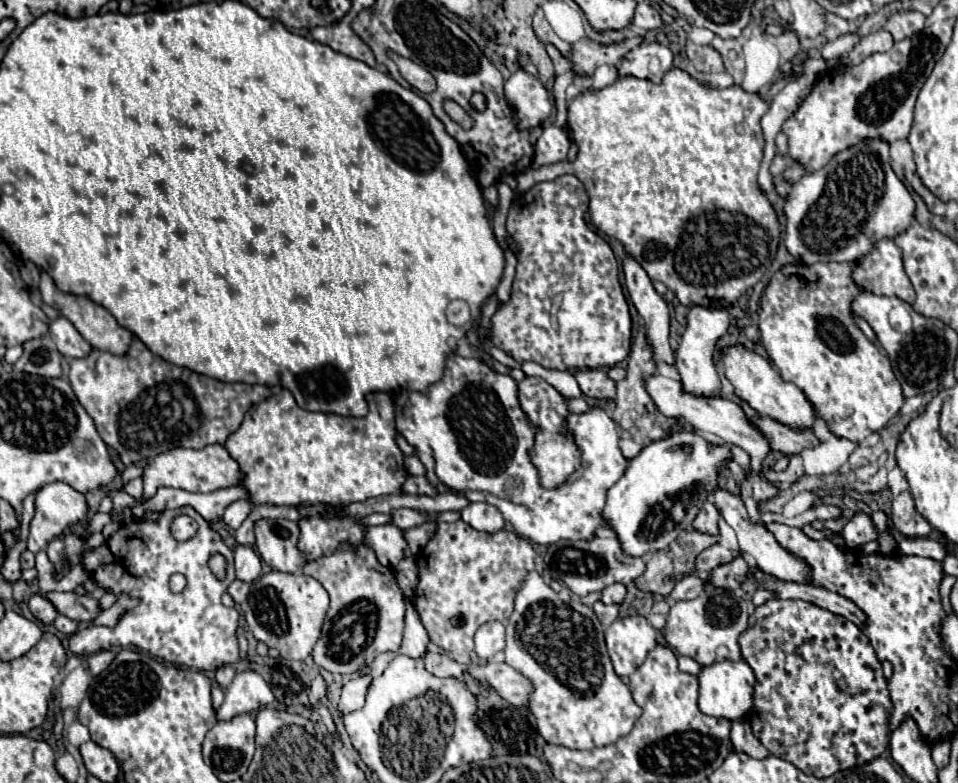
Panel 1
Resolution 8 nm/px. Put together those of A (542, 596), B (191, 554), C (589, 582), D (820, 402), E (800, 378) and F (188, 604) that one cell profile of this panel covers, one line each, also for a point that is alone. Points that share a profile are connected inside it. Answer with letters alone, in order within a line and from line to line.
A
B F
C
D E

